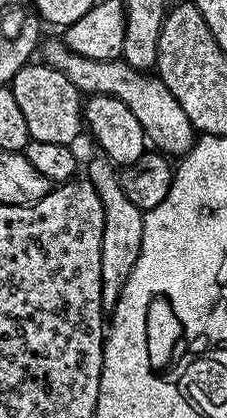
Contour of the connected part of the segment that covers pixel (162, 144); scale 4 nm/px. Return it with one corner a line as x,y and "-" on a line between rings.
46,39
40,45
39,56
44,63
51,65
59,74
66,76
82,94
96,94
99,96
114,96
119,102
124,102
131,114
139,118
139,126
143,126
148,143
154,149
168,154
173,158
180,158
193,147
195,143
195,129
193,123
183,114
183,106
175,102
171,90
161,81
161,77
150,74
140,68
133,68
120,60
96,60
83,58
83,54
75,54
65,45
64,39

